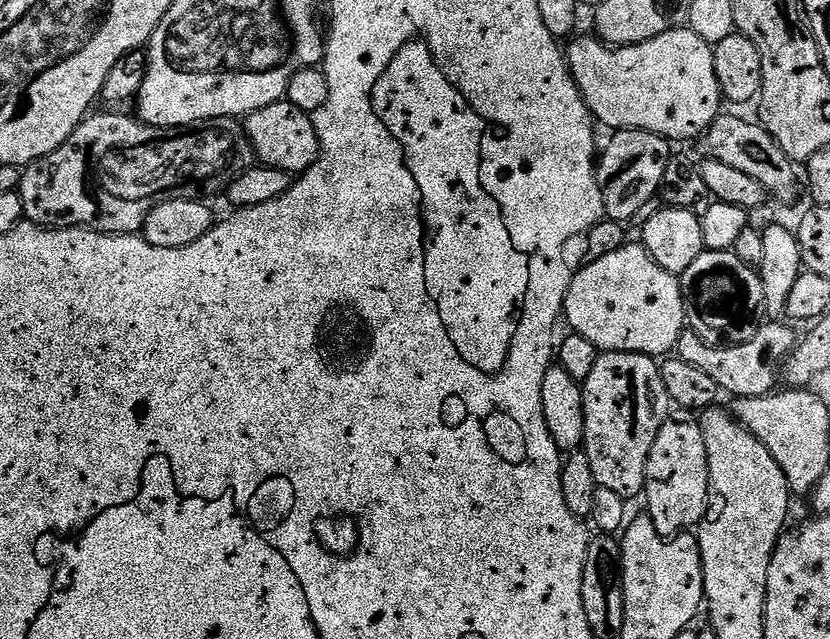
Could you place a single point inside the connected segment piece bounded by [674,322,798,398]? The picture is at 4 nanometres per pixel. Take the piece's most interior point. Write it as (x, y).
(751, 368)

